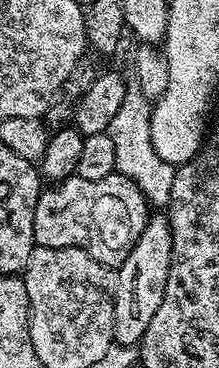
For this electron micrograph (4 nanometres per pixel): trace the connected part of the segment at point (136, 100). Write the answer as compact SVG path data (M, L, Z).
M129 86L122 101L122 109L118 109L114 121L110 121L107 133L110 141L114 141L116 171L133 179L153 208L164 209L172 199L170 189L174 189L176 167L158 157L158 152L154 149L154 141L150 137L152 108L153 104L140 92L139 87Z

